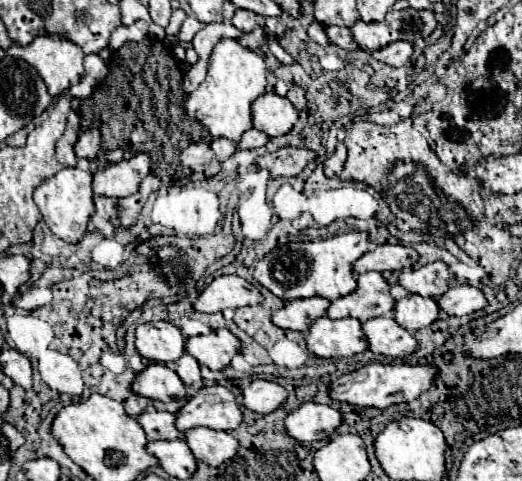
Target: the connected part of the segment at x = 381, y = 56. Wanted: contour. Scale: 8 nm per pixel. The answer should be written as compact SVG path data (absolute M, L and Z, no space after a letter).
M391 42L387 46L383 46L383 50L375 50L371 52L371 56L375 60L381 60L389 66L403 66L409 62L413 54L413 46L409 42Z

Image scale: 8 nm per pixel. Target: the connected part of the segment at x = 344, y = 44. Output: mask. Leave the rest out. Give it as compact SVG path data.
M325 26L325 34L329 36L331 44L341 46L345 50L357 50L359 46L351 40L351 32L349 28L339 28L339 26Z

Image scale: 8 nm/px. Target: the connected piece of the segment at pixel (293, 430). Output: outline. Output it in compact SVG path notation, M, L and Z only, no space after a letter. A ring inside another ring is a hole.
M305 402L285 418L285 434L297 442L327 440L329 434L341 424L341 412L325 404Z

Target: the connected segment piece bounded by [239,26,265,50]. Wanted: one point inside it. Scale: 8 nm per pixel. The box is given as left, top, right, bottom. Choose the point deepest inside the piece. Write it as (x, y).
(254, 40)

